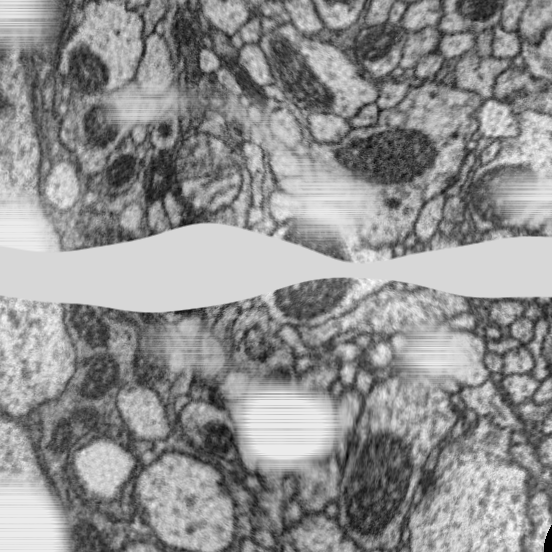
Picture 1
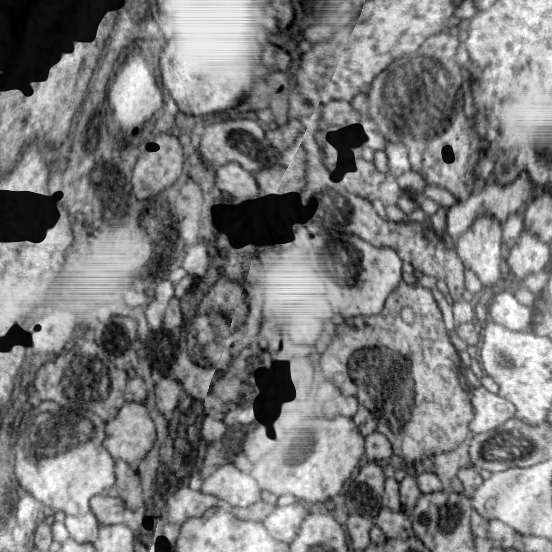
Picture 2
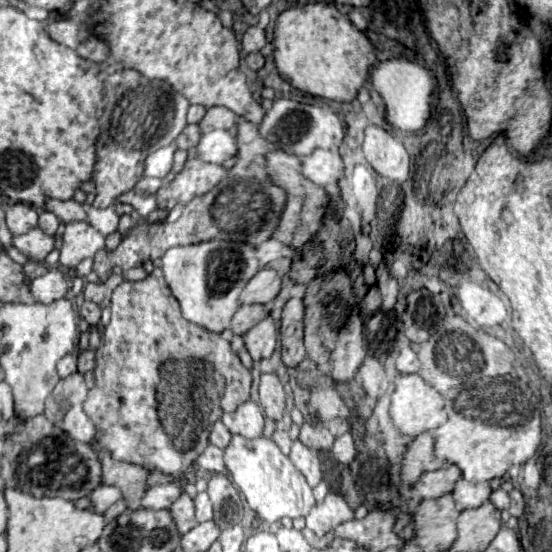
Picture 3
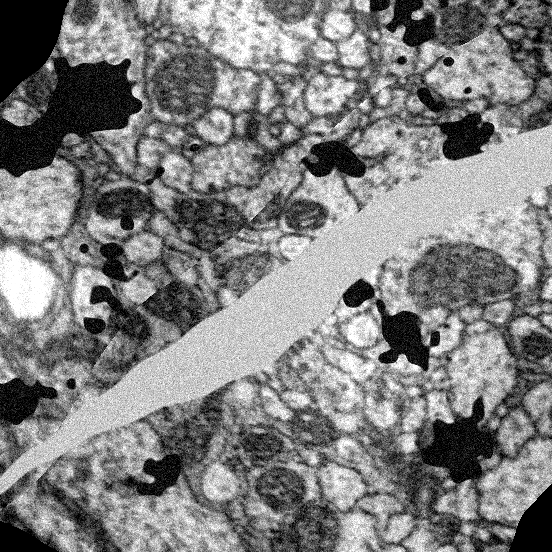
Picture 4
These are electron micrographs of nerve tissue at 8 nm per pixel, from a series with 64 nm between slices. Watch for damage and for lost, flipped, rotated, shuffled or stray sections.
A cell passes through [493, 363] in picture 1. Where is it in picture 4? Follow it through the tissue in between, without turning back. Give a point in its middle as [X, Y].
[323, 49]

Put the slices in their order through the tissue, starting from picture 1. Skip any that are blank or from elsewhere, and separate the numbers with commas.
1, 2, 3, 4

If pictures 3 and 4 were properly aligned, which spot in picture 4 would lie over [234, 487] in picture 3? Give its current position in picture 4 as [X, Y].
[512, 338]

